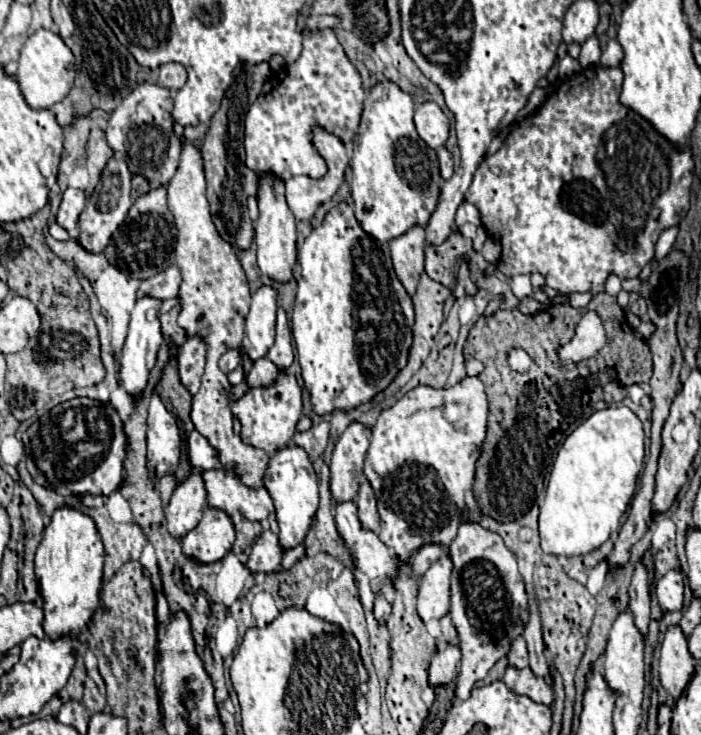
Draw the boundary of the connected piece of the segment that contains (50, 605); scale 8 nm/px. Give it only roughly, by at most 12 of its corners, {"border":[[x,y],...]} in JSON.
{"border":[[58,506],[34,572],[48,638],[78,636],[100,600],[94,520]]}

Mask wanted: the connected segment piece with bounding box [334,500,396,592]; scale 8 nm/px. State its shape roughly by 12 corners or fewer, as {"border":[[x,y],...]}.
{"border":[[354,500],[338,502],[334,518],[374,592],[394,578],[396,560],[358,520]]}

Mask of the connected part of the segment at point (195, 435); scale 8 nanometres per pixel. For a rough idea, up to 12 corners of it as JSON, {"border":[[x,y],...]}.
{"border":[[200,432],[188,434],[192,466],[212,470],[218,466],[214,448]]}

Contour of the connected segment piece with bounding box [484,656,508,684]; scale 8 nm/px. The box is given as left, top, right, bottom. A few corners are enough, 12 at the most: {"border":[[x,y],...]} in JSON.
{"border":[[506,656],[494,664],[494,668],[484,678],[484,684],[490,680],[502,680],[508,658]]}

